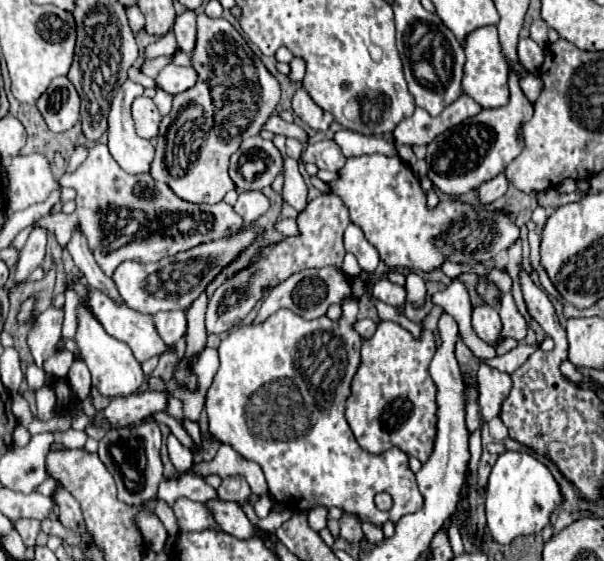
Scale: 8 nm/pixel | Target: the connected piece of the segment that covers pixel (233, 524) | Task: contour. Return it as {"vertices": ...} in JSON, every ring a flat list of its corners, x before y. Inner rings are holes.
{"vertices":[[208,501,206,505,214,513,220,529,230,533,232,537,238,537,238,539,252,539,252,537,268,539,270,537,268,531,254,529,254,525,248,521,248,517,244,515,244,511,238,503,234,503,234,501]]}

